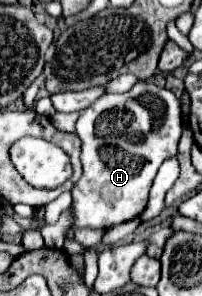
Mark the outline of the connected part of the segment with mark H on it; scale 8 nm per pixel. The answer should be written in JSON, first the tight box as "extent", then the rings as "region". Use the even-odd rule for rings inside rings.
{"extent":[66,82,182,240],"region":[[[136,82],[128,92],[106,94],[82,110],[76,134],[82,140],[84,174],[72,188],[74,222],[66,240],[74,240],[78,228],[112,228],[144,212],[160,164],[176,156],[182,134],[180,100],[168,88]]]}

